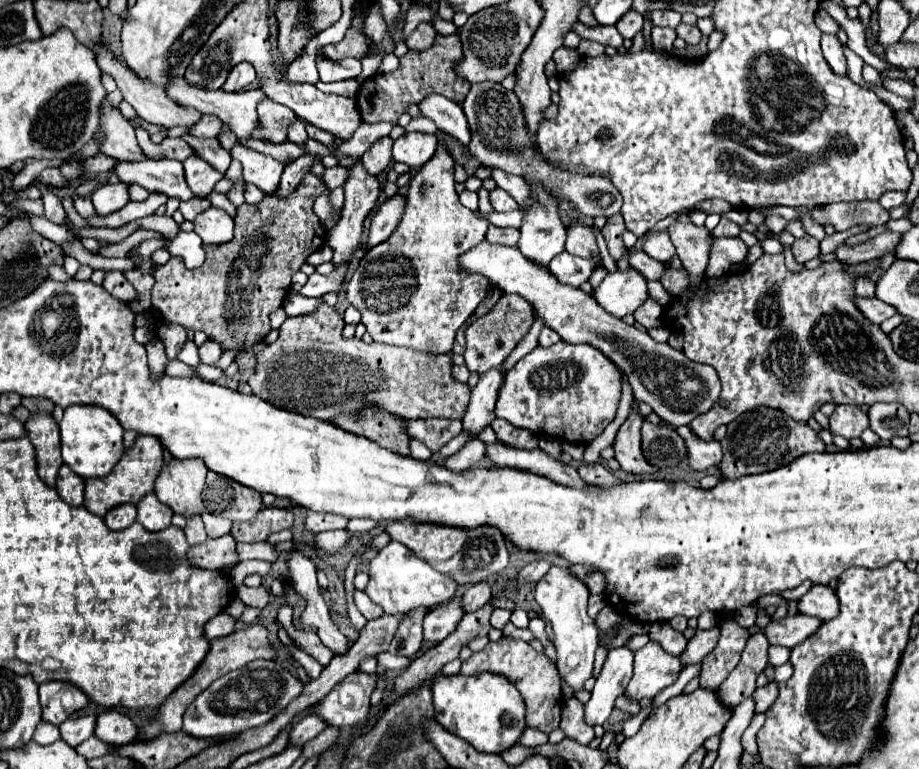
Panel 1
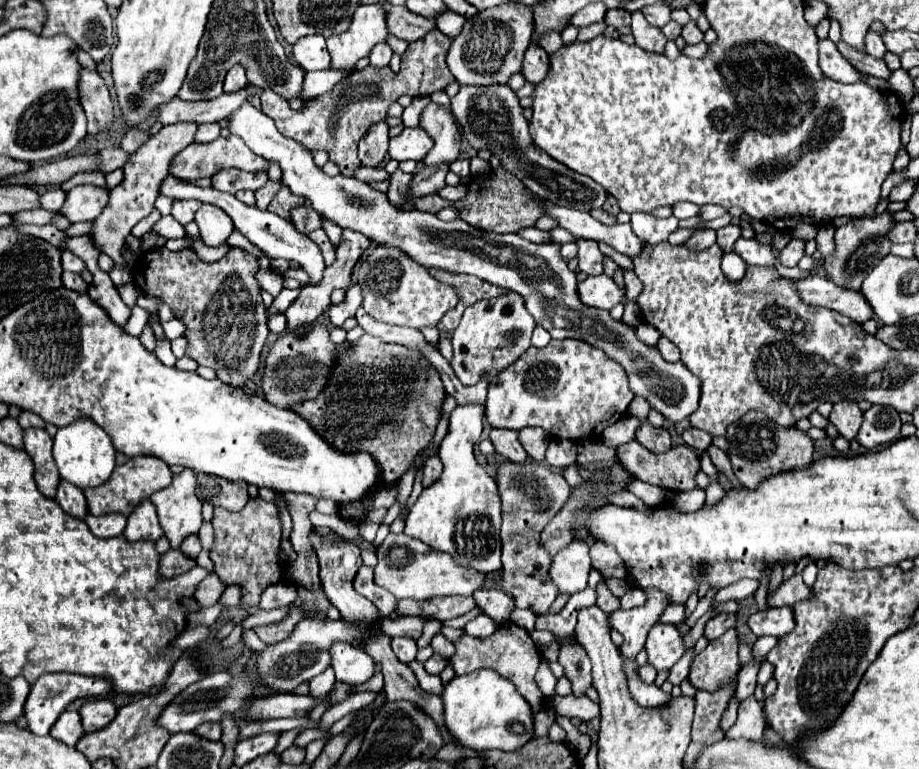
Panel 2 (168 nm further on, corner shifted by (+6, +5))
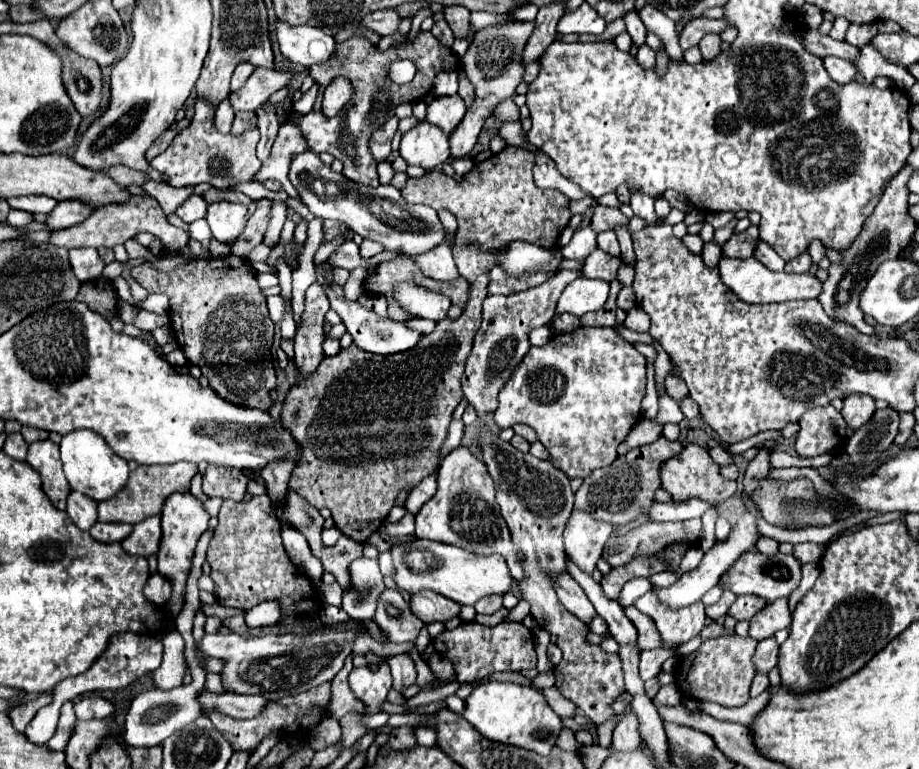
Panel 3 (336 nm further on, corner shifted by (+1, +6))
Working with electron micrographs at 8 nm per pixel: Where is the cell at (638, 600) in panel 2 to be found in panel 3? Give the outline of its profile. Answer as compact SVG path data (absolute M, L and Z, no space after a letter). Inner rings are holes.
M650 591L638 598L634 606L656 623L664 649L676 649L686 641L694 639L702 631L706 621L704 603L690 605L678 611L662 609L662 603Z

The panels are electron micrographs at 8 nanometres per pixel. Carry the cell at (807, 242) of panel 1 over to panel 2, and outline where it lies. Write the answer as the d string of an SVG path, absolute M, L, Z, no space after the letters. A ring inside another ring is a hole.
M793 238L781 252L779 252L779 260L783 266L797 266L797 262L805 256L805 242Z

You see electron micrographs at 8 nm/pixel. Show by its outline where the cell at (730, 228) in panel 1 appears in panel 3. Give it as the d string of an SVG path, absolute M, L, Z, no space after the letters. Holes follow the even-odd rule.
M750 225L744 233L732 233L732 237L722 245L722 255L738 259L752 257L754 241L758 241L758 227Z

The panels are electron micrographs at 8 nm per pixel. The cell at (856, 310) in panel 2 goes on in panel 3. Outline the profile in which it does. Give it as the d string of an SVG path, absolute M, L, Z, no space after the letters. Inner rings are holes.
M754 257L750 259L726 259L718 263L722 281L746 303L780 303L792 299L816 299L822 293L822 281L812 273L784 273L770 271Z

